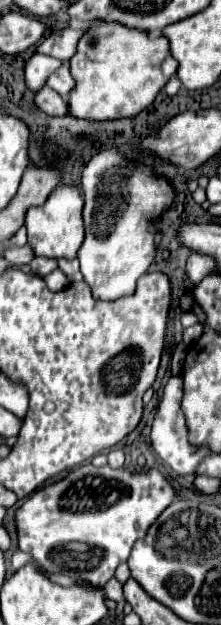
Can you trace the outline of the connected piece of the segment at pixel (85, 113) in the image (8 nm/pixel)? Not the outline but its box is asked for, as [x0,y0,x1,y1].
[68,23,178,121]

